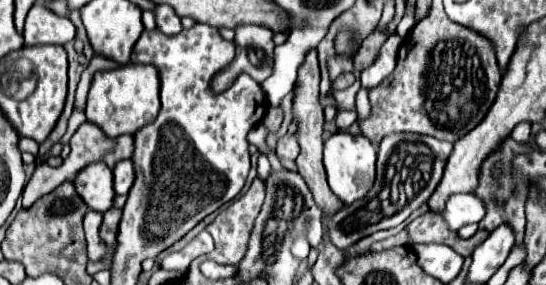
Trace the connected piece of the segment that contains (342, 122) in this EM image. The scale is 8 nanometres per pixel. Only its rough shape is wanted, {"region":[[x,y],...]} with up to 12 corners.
{"region":[[343,110],[335,120],[337,128],[347,130],[357,122],[357,110]]}

